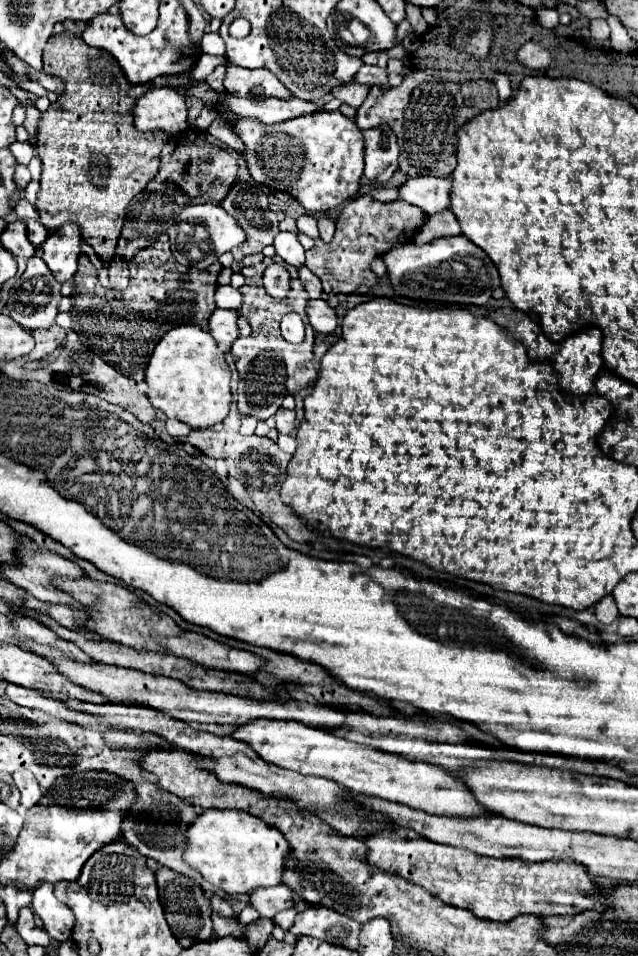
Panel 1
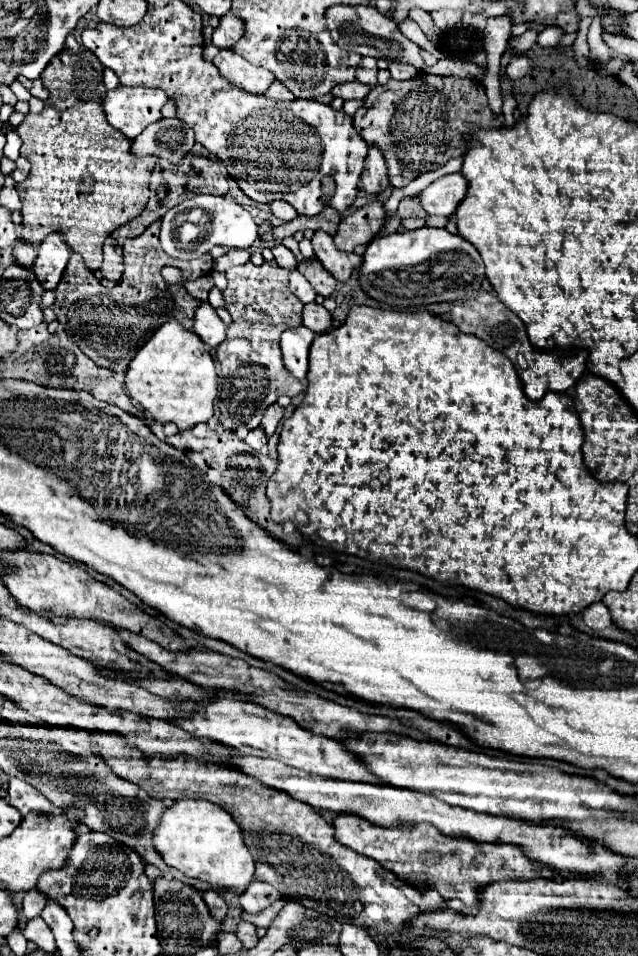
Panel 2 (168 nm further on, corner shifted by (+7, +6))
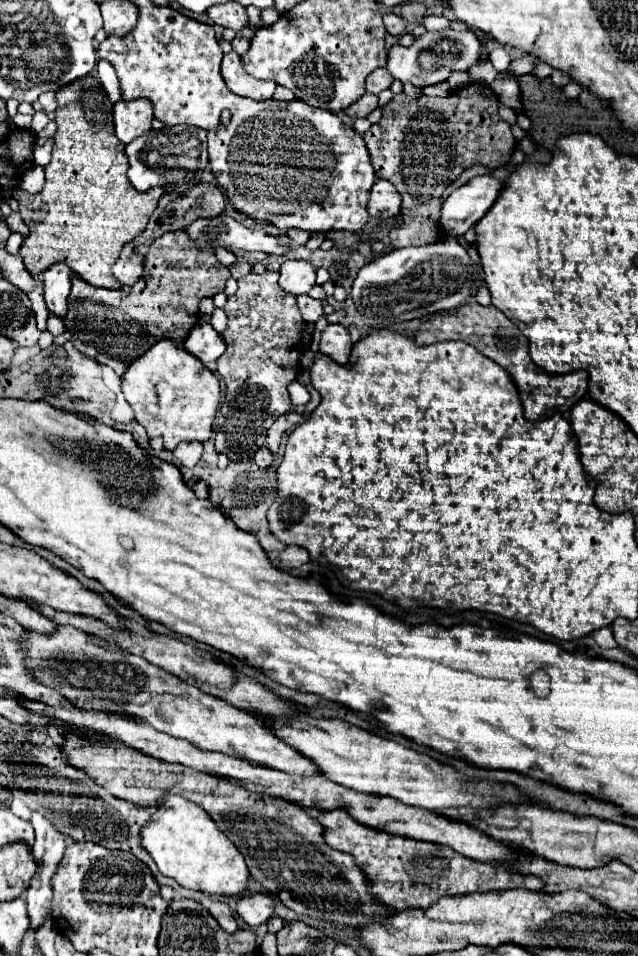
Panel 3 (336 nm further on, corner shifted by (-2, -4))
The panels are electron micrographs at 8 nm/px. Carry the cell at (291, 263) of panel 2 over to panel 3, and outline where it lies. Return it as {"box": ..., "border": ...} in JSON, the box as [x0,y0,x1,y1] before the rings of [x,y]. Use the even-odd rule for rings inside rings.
{"box":[280,260,316,296],"border":[[[286,260],[280,268],[280,286],[284,292],[300,296],[308,294],[316,284],[316,270],[306,260]]]}

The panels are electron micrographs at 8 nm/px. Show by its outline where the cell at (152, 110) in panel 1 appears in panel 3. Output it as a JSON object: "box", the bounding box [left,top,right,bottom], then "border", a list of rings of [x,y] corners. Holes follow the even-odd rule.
{"box":[114,100,154,144],"border":[[[120,100],[114,104],[114,128],[122,144],[132,142],[134,138],[150,132],[154,112],[150,102],[142,100]]]}

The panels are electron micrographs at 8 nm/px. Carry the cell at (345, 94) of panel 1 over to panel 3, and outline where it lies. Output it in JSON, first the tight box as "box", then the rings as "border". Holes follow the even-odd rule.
{"box":[344,94,378,118],"border":[[[364,94],[358,102],[348,106],[344,112],[354,118],[366,118],[374,108],[378,108],[378,96],[376,94]]]}

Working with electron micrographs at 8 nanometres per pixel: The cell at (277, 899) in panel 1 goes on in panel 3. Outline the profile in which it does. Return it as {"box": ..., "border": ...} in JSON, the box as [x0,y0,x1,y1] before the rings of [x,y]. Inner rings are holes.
{"box":[236,894,274,928],"border":[[[254,894],[254,896],[244,896],[238,900],[236,906],[238,916],[252,928],[264,924],[270,920],[274,912],[274,898],[266,894]]]}

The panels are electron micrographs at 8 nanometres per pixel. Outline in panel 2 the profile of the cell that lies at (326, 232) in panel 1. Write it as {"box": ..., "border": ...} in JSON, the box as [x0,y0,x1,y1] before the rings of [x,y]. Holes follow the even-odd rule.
{"box":[311,230,363,282],"border":[[[317,230],[311,242],[313,242],[315,256],[321,260],[325,270],[329,270],[339,282],[347,282],[353,270],[359,268],[363,262],[363,256],[359,254],[347,254],[343,250],[337,250],[333,246],[333,238],[323,230]]]}

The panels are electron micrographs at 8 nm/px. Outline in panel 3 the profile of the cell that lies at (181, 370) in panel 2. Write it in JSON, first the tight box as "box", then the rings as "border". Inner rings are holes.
{"box":[122,340,220,450],"border":[[[170,340],[156,342],[128,366],[122,374],[122,392],[134,410],[134,420],[146,428],[148,438],[162,438],[166,450],[174,450],[180,442],[206,442],[212,436],[220,382],[204,364]]]}

